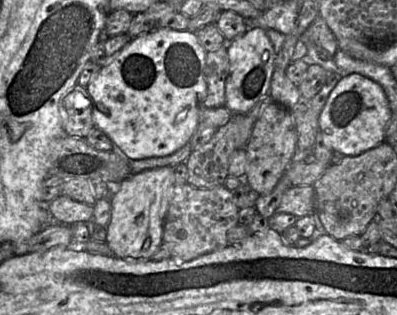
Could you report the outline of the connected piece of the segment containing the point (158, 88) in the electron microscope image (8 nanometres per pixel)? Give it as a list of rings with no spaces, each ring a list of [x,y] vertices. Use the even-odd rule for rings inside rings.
[[[156,28],[132,38],[86,86],[93,103],[95,127],[102,130],[130,160],[168,156],[176,152],[191,140],[205,107],[206,54],[197,34],[189,30]]]

